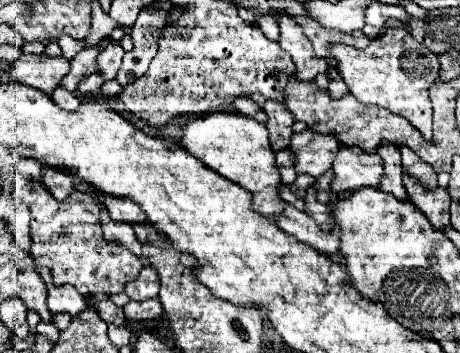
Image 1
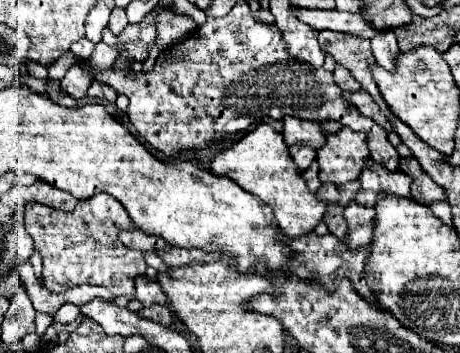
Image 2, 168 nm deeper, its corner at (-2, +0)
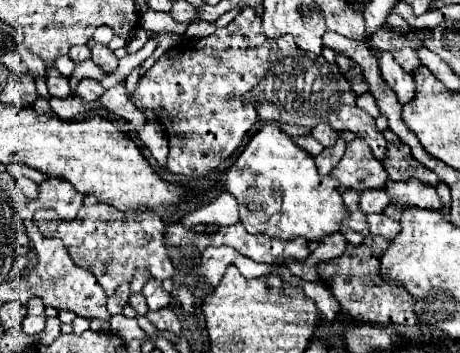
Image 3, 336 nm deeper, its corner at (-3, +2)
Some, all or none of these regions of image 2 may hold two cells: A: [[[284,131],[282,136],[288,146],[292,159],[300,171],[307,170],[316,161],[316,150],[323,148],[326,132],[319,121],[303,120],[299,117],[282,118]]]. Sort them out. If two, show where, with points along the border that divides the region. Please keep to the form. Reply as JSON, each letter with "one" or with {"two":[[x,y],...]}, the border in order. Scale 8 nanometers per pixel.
{"A":{"two":[[288,147],[294,145],[310,146],[315,150]]}}

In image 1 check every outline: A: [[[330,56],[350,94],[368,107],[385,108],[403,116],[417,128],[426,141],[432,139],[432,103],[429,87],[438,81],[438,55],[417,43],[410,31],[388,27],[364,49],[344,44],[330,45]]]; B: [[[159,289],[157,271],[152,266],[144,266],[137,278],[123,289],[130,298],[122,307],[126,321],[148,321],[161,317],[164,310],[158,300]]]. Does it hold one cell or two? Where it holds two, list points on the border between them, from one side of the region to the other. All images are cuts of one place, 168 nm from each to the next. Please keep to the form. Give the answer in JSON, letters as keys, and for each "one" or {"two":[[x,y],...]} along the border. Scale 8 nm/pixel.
{"A":"one","B":{"two":[[157,297],[148,297],[142,300],[130,299]]}}

